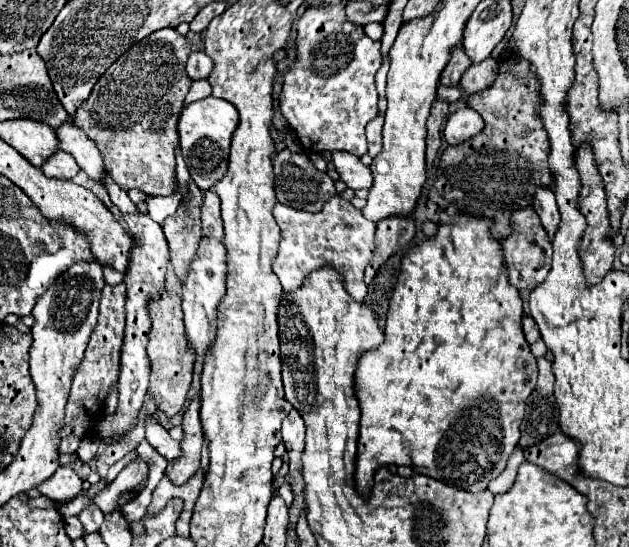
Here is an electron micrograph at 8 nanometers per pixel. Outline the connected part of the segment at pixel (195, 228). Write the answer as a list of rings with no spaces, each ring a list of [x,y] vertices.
[[[189,182],[187,186],[189,192],[183,198],[183,204],[177,208],[173,216],[169,216],[163,222],[163,232],[167,236],[169,250],[171,250],[171,262],[181,280],[185,280],[185,274],[189,270],[189,264],[201,240],[199,208],[201,208],[203,192],[193,182]]]

